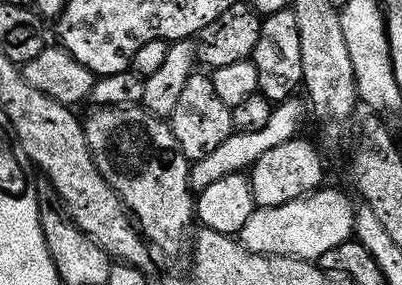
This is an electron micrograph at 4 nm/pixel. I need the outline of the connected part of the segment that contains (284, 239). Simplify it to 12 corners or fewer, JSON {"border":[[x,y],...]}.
{"border":[[319,188],[255,208],[257,254],[316,260],[352,238],[355,203]]}

